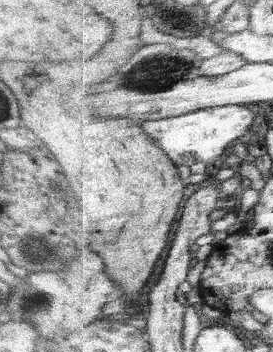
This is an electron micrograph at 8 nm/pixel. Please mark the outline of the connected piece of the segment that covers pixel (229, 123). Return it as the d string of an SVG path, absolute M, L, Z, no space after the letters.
M223 106L205 108L184 116L165 118L163 120L147 120L142 122L145 134L149 134L177 166L193 166L193 164L213 164L224 158L236 142L249 132L255 122L255 112L247 106Z

